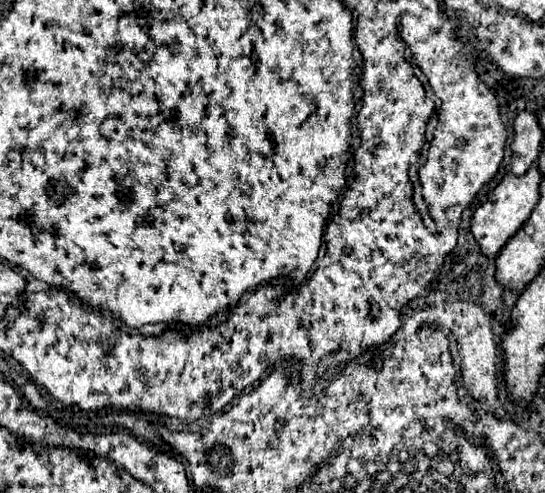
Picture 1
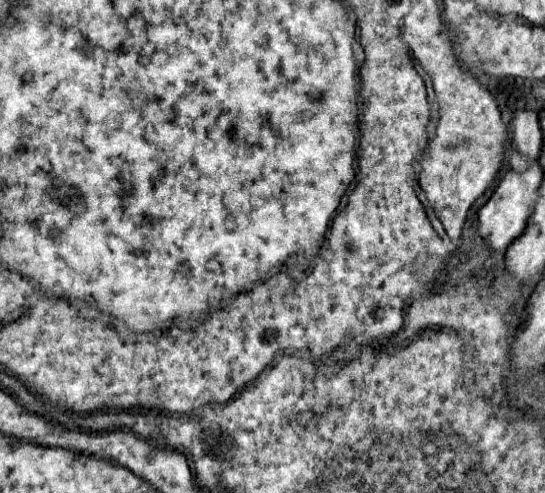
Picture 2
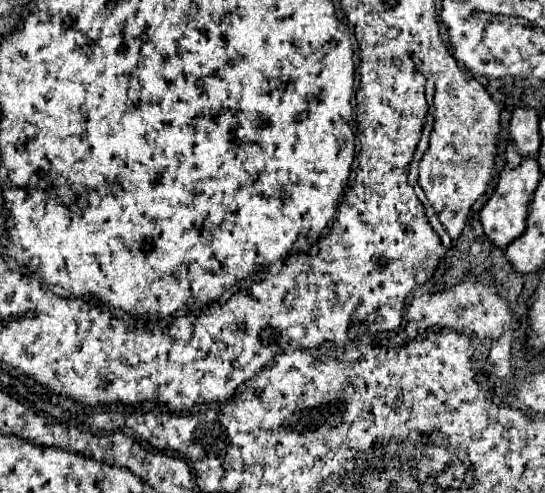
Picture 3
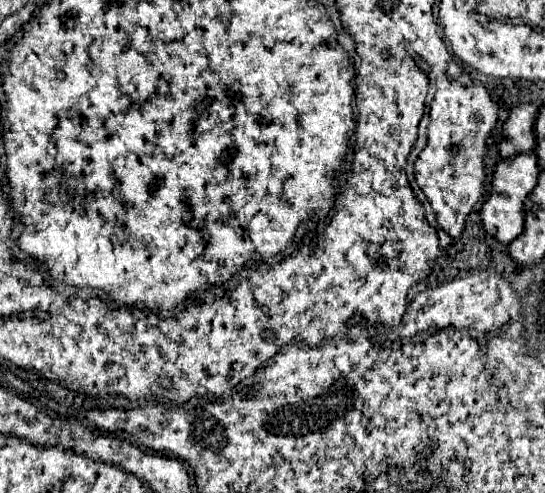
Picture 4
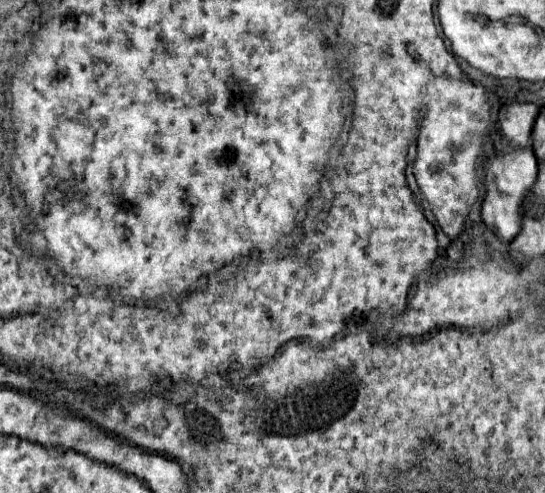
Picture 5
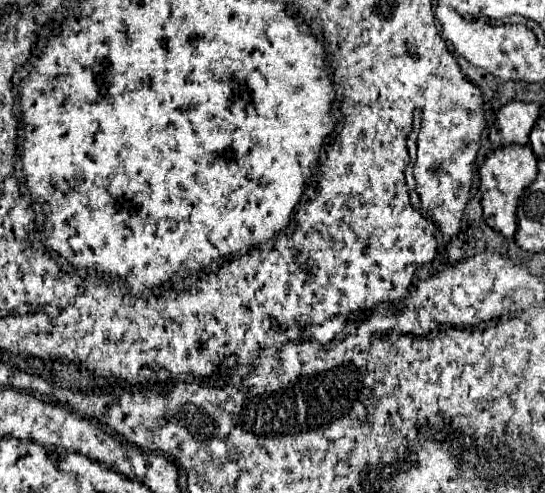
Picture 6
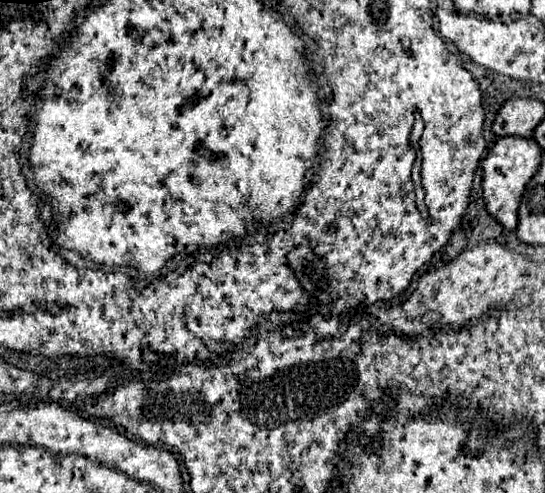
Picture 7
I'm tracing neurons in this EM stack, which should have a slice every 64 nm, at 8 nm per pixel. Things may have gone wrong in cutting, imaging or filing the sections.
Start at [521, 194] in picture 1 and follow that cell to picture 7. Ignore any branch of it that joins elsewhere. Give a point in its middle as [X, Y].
[515, 160]

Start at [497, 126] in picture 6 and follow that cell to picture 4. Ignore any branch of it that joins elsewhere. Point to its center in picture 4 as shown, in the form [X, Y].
[519, 131]

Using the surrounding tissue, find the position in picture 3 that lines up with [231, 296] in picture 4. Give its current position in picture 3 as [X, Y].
[231, 296]

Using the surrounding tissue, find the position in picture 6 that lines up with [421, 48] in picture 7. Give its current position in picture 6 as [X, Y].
[422, 50]

